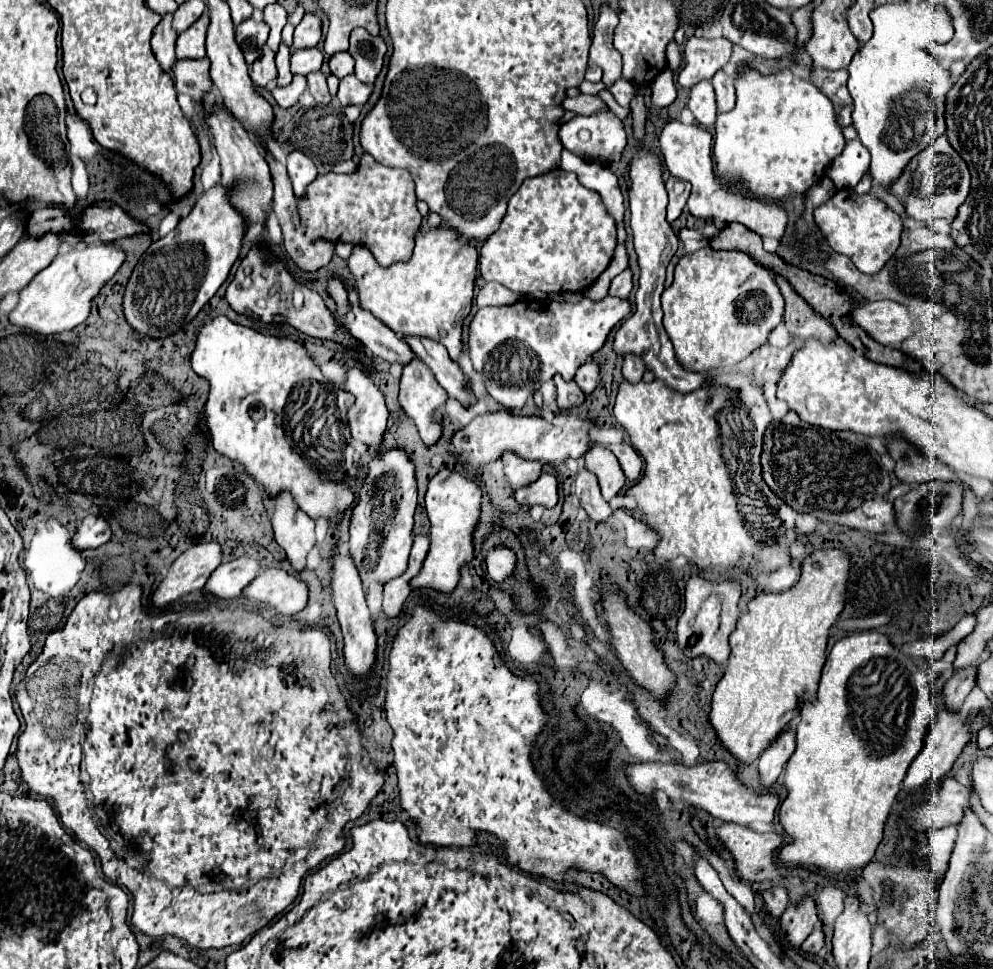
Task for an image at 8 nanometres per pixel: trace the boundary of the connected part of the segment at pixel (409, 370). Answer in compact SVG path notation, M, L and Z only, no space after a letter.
M413 359L403 367L399 403L403 411L415 421L425 445L435 445L441 439L443 427L435 425L433 413L447 401L447 391L435 381L429 367Z

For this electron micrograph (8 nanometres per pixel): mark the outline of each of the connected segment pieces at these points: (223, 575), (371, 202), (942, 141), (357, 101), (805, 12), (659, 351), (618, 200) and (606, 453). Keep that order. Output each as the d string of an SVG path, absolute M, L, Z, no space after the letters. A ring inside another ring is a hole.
M239 557L233 561L225 561L213 571L205 589L221 599L239 597L241 591L257 577L259 569L261 569L259 561L251 557Z
M365 153L361 165L351 175L319 175L309 185L307 197L299 199L299 205L301 221L305 221L305 233L309 237L367 245L375 259L383 267L389 267L397 261L407 261L413 253L415 233L421 227L421 213L415 201L415 185L405 169L389 169Z
M943 135L943 137L935 139L923 153L915 155L915 159L911 159L911 163L907 163L907 167L903 169L899 179L889 187L889 191L903 201L907 215L917 221L931 221L931 219L953 221L959 205L969 195L969 169L967 169L965 161L961 159L961 155L949 145L947 137ZM925 179L929 179L929 183L933 183L937 187L933 197L921 195L923 185L927 185Z
M351 75L351 77L341 79L337 97L339 97L343 107L347 107L347 105L365 105L369 101L371 93L373 93L373 85L365 85L355 75Z
M807 5L805 9L799 9L793 13L793 23L797 25L797 45L805 45L807 43L807 37L811 33L809 29L809 13L811 13L811 5Z
M639 147L637 153L633 155L629 163L629 201L631 201L631 229L633 229L633 239L635 239L635 251L639 255L639 267L641 267L641 277L639 277L639 289L635 293L635 313L623 321L615 335L615 351L619 355L627 353L641 353L645 367L655 373L657 379L665 381L671 389L689 393L693 389L699 389L707 375L703 373L693 373L685 371L679 361L675 359L673 345L663 329L663 309L661 309L661 293L663 293L663 283L665 283L665 267L669 265L671 257L677 251L677 235L671 229L669 221L665 219L667 213L667 191L663 183L663 165L659 157L649 151Z
M567 149L561 153L561 169L573 171L579 177L579 183L591 191L597 191L609 209L609 213L615 217L615 221L623 221L623 211L625 211L625 197L619 189L617 175L609 169L609 165L597 163L597 161L587 161Z
M593 445L593 449L585 455L585 467L593 469L597 479L601 479L601 493L607 501L619 495L627 485L627 477L617 457L603 445Z

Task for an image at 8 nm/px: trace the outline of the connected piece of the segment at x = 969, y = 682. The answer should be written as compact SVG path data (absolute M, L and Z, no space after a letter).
M971 665L971 667L963 667L963 669L955 669L953 671L953 677L945 683L943 687L943 699L945 699L945 705L953 711L957 711L965 697L971 693L971 689L975 687L975 679L977 679L977 667Z

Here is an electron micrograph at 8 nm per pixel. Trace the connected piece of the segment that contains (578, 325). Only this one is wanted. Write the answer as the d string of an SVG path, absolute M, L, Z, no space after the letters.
M587 295L577 303L519 301L509 307L479 309L469 327L469 351L477 373L485 377L487 393L503 407L515 411L555 373L573 379L575 371L599 351L611 329L631 313L631 303L619 297L591 301Z

